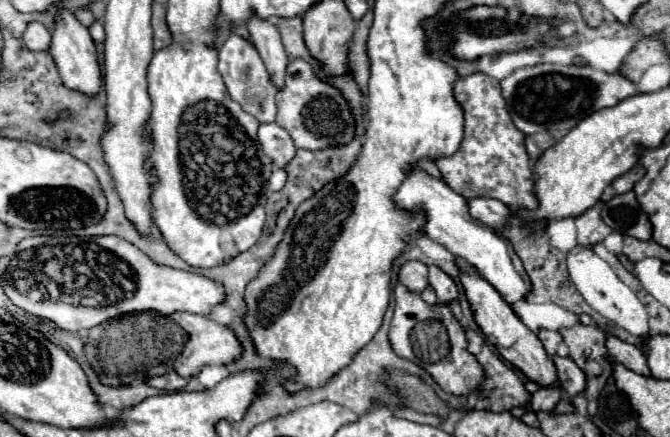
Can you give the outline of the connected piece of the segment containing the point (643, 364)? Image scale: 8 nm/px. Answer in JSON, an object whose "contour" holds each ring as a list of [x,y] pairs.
{"contour":[[[608,337],[606,347],[608,347],[608,353],[610,353],[618,363],[622,363],[626,369],[630,369],[630,371],[634,371],[634,373],[638,373],[638,375],[650,377],[650,367],[648,367],[646,355],[644,355],[638,347],[628,345],[628,343],[620,341],[618,337]]]}

